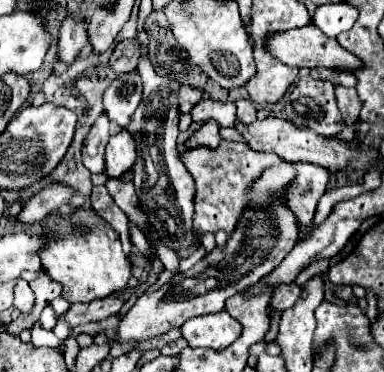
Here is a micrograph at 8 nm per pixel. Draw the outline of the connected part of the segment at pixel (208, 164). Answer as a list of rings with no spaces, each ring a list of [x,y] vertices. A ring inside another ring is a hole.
[[[222,141],[216,149],[206,149],[206,147],[188,149],[186,153],[180,155],[180,159],[196,181],[194,229],[198,241],[204,231],[216,233],[218,229],[224,229],[226,233],[230,233],[232,227],[236,227],[238,215],[244,211],[248,185],[262,173],[264,167],[282,161],[274,153],[258,153],[244,143],[228,143],[228,141]]]

